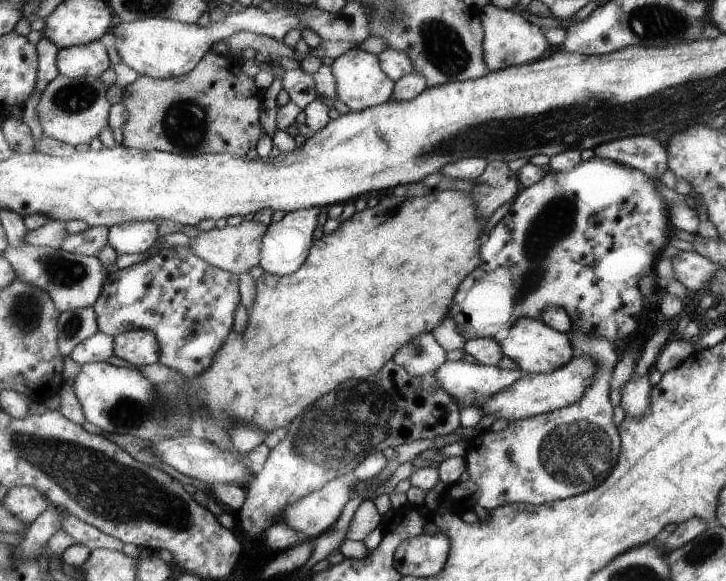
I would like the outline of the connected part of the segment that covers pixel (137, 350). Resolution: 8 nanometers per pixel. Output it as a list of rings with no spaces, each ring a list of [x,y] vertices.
[[[136,329],[113,338],[113,355],[139,368],[159,362],[161,348],[153,332]]]

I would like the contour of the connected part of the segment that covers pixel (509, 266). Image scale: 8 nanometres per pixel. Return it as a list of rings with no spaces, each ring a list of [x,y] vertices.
[[[596,156],[589,160],[581,160],[568,170],[552,171],[547,169],[544,178],[540,182],[529,187],[523,187],[519,191],[513,198],[509,212],[491,229],[488,240],[481,244],[479,253],[482,259],[480,264],[459,284],[459,290],[456,291],[450,317],[456,321],[458,330],[467,340],[475,339],[476,337],[494,338],[500,330],[506,330],[506,328],[514,326],[520,318],[538,319],[542,316],[546,307],[556,306],[565,308],[570,313],[574,329],[579,329],[582,333],[596,333],[598,336],[612,342],[624,340],[624,338],[632,336],[634,330],[640,327],[640,314],[642,314],[644,300],[642,300],[642,294],[638,290],[638,282],[640,282],[642,276],[652,274],[654,264],[658,264],[656,260],[658,252],[664,248],[666,242],[669,242],[668,236],[670,236],[668,202],[658,192],[654,179],[648,178],[648,175],[640,172],[640,170]]]

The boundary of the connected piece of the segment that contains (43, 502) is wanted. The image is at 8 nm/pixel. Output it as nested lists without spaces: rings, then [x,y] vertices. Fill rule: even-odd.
[[[17,486],[2,500],[16,518],[29,526],[50,504],[49,500],[34,487]]]

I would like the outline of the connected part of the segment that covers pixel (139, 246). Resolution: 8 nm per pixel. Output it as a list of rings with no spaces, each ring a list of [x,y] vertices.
[[[132,221],[109,228],[109,243],[118,254],[140,255],[148,251],[158,237],[157,221]]]

